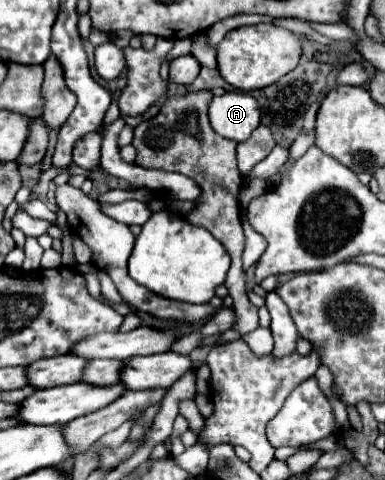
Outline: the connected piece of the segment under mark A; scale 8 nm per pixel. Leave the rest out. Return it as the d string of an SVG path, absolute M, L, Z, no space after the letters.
M225 92L223 96L215 96L211 100L209 120L219 136L235 142L245 142L259 126L259 102L245 92Z

